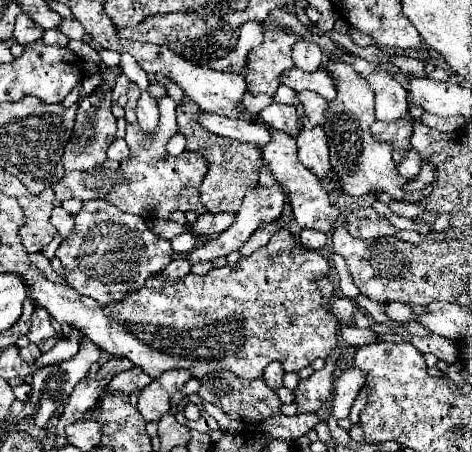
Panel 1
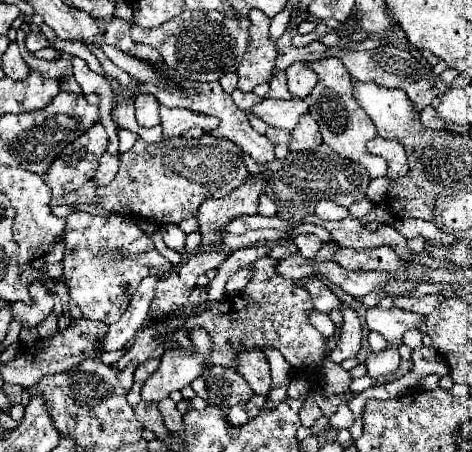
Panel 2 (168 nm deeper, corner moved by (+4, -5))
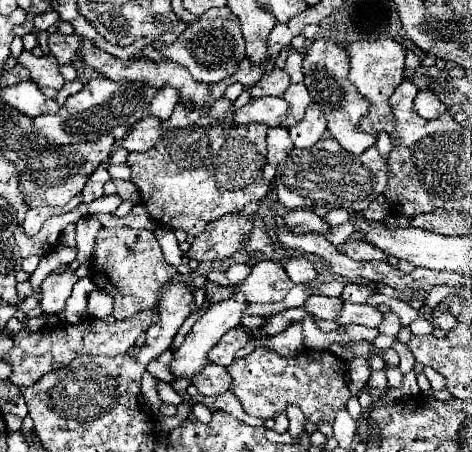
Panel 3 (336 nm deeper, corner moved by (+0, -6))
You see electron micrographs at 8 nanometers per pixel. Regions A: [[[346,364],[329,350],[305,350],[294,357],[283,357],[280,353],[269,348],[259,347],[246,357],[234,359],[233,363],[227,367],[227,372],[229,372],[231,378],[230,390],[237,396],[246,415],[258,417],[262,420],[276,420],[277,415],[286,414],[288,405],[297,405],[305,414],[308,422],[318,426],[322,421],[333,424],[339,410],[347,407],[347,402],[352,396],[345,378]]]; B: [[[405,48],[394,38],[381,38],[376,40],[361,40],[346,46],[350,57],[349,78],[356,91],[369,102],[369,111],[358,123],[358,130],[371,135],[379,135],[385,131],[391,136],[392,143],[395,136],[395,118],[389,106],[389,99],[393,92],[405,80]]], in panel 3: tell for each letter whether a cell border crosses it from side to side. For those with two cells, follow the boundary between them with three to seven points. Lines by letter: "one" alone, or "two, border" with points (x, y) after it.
A: one
B: one

